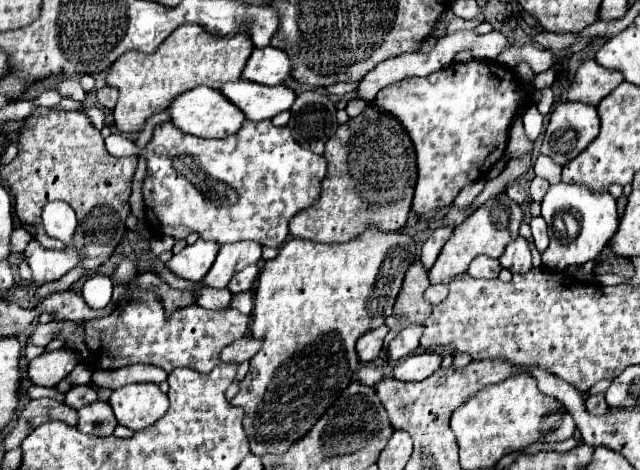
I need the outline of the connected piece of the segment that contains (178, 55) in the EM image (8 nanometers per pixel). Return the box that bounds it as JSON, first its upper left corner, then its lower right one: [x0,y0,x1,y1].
[106,24,254,132]

